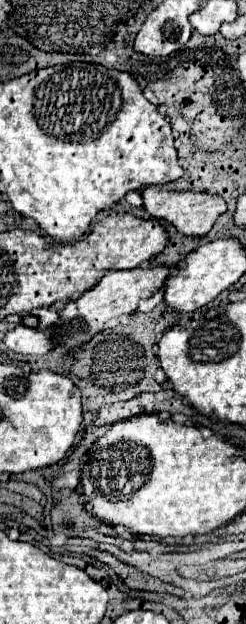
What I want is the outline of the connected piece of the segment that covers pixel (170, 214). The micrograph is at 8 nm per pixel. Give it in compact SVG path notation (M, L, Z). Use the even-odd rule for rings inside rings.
M150 186L142 192L142 198L144 198L144 210L150 216L170 222L186 236L206 236L214 226L216 218L226 212L226 202L220 196L208 192L170 192L164 188Z

